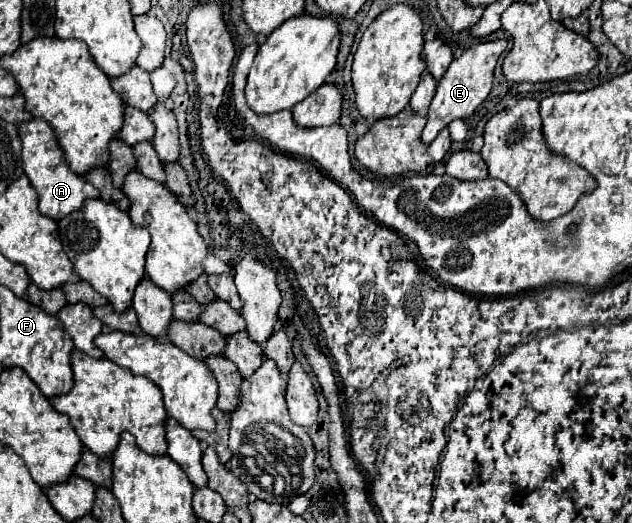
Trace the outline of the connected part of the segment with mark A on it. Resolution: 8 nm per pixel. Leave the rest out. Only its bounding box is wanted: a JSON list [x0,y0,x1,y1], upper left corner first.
[20,118,100,220]

